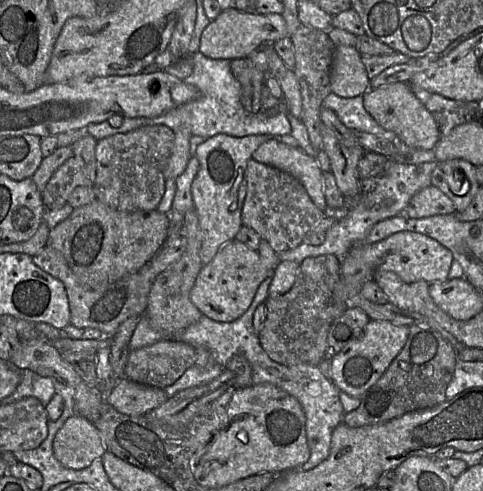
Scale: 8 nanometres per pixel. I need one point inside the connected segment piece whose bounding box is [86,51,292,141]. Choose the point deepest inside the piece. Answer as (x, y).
(218, 109)

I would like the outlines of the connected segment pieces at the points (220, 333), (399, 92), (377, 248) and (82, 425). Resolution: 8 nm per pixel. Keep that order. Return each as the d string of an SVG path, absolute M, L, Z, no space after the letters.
M275 269L269 270L268 271L268 276L267 278L259 285L256 294L251 302L251 304L249 305L249 307L244 311L244 313L242 315L240 315L237 319L235 319L232 322L218 322L215 320L210 319L207 316L202 315L201 318L196 321L195 323L191 324L190 326L188 326L187 328L185 328L184 330L182 330L180 333L178 334L174 334L170 337L166 337L166 338L173 338L173 339L177 339L180 340L182 342L186 342L190 345L192 345L194 348L205 348L209 351L210 353L210 362L211 363L215 363L215 364L219 364L220 366L222 366L223 368L227 368L229 363L231 362L231 360L233 359L233 357L237 354L242 354L247 361L250 363L251 368L252 368L252 384L260 384L260 383L269 383L269 384L273 384L276 387L284 390L285 392L287 392L288 394L290 394L291 396L295 397L299 403L301 404L305 416L306 416L306 436L307 436L307 443L310 449L310 456L309 459L301 466L301 470L302 471L307 471L310 470L312 468L314 468L315 466L317 466L318 464L320 464L322 461L324 461L330 454L330 449L331 449L331 439L332 439L332 432L333 430L341 423L343 423L344 420L344 416L345 416L345 411L343 409L343 406L341 404L340 401L340 389L329 379L326 378L326 376L320 371L318 365L312 365L312 364L298 364L298 365L293 365L293 366L287 366L287 365L283 365L280 364L278 362L273 361L268 354L265 352L265 350L263 349L263 347L260 344L259 338L257 333L255 332L255 330L253 329L253 314L256 310L256 308L261 304L261 303L265 303L265 301L268 298L268 289L270 287L271 281L273 279L275 273Z
M400 82L376 89L369 89L364 95L367 112L384 129L396 134L405 145L420 150L434 150L440 136L433 115L421 103L412 91L410 83Z
M399 232L376 243L363 243L353 247L346 257L341 260L341 280L334 290L334 299L344 301L348 308L348 301L353 295L361 293L364 285L374 280L374 274L377 270L391 271L398 275L406 283L425 281L429 284L434 282L444 282L448 280L451 265L454 261L452 252L433 238L418 232Z
M75 413L57 431L53 441L53 452L65 467L81 469L103 456L105 444L95 425Z

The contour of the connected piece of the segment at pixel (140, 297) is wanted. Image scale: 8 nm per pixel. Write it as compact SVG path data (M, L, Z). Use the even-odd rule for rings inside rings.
M183 236L178 239L167 239L159 251L138 271L104 286L91 287L82 283L72 272L63 255L47 245L38 254L34 255L32 260L39 268L64 284L70 311L69 324L71 323L78 328L98 329L105 338L111 339L125 320L130 317L141 318L145 315L149 293L155 279L181 258L186 246L187 241Z

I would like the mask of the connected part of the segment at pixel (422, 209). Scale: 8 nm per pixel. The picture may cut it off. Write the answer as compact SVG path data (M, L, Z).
M432 184L417 192L404 210L405 216L414 219L456 213L452 200Z

